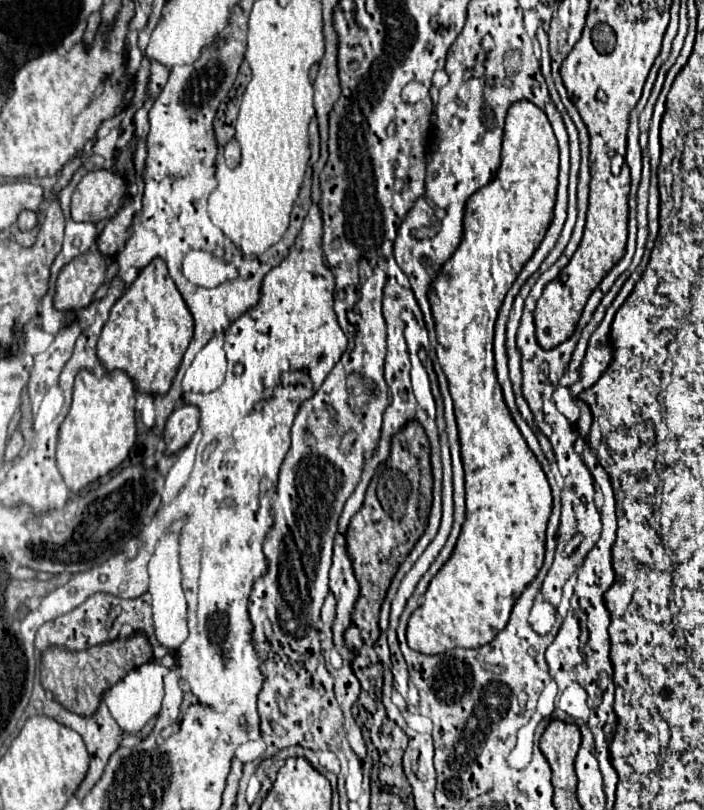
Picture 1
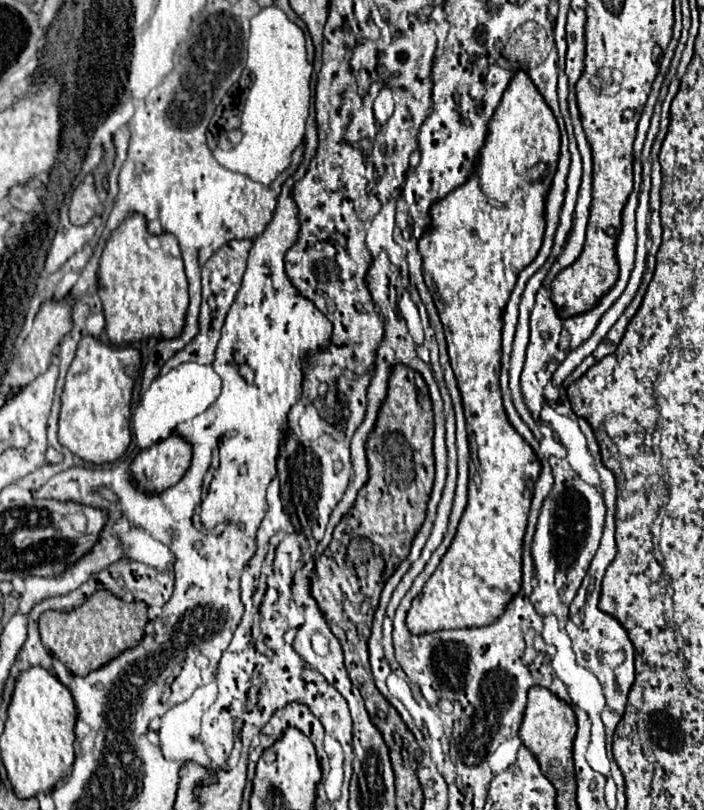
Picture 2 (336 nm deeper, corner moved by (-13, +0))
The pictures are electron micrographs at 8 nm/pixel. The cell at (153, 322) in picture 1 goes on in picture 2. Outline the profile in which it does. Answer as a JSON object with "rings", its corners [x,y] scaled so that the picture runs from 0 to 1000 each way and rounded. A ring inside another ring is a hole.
{"rings":[[[189,262],[183,264],[155,291],[143,321],[141,321],[141,368],[146,373],[146,388],[149,388],[149,410],[158,425],[178,427],[186,422],[203,422],[214,415],[220,417],[249,417],[254,415],[263,385],[268,378],[268,363],[266,363],[266,343],[260,333],[260,319],[254,311],[251,294],[240,286],[232,289],[214,289],[209,284],[209,274],[200,264]]]}

